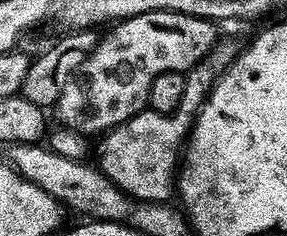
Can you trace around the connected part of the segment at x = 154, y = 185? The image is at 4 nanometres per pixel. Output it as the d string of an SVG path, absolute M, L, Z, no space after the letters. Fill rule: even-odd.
M219 41L208 57L197 62L190 70L185 71L184 96L180 96L180 104L170 114L161 114L149 108L133 114L127 122L113 126L101 135L98 146L96 165L102 174L121 188L131 198L140 202L169 203L176 194L176 171L180 165L180 151L194 125L194 118L214 79L234 61L240 49L239 43Z

